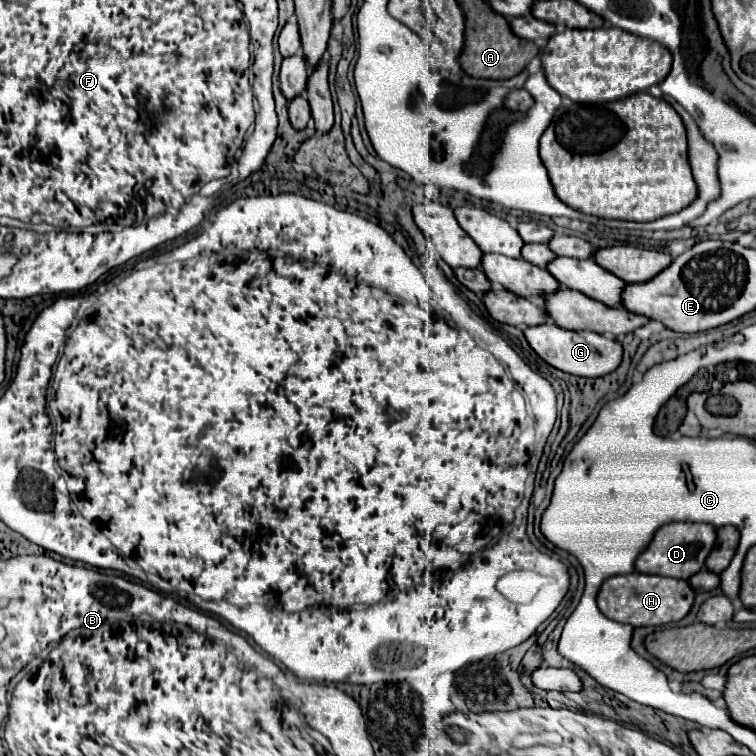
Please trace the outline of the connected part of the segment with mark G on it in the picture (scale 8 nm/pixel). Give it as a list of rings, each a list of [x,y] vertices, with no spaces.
[[[546,322],[540,326],[524,328],[524,336],[528,344],[534,348],[534,352],[546,360],[550,366],[574,374],[574,376],[586,376],[586,378],[598,378],[614,372],[622,362],[622,346],[616,340],[610,340],[596,332],[574,332],[564,330],[556,326],[554,322]]]

